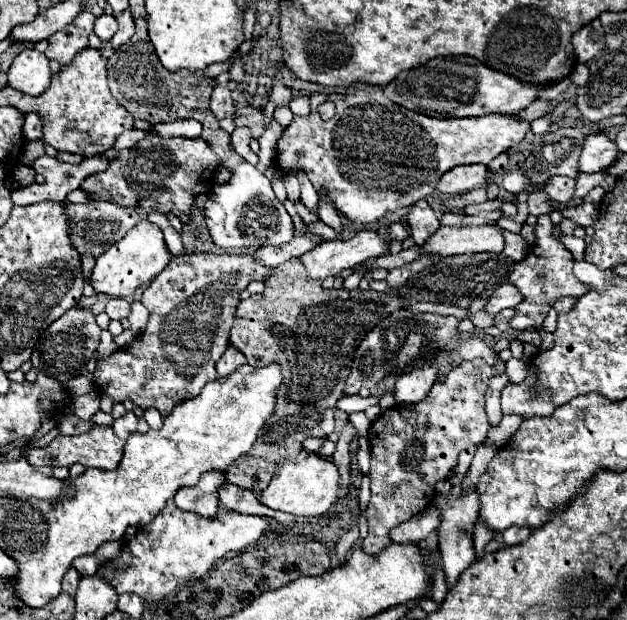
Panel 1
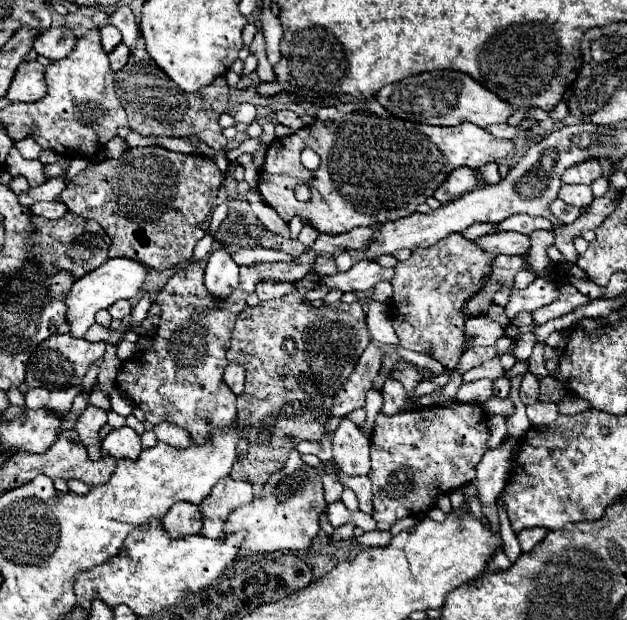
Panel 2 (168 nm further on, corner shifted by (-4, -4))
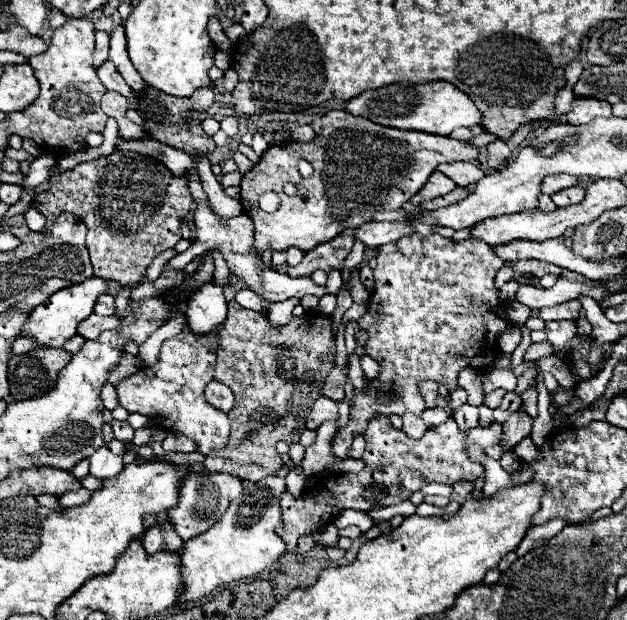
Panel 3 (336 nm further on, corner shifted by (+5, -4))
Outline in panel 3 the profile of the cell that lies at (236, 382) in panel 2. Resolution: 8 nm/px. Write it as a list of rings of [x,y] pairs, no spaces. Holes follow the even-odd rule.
[[[211,380],[205,388],[205,398],[209,404],[213,404],[215,408],[223,410],[223,412],[229,412],[233,408],[233,402],[235,402],[235,396],[231,392],[231,388],[227,388],[227,384],[219,382],[219,380]]]

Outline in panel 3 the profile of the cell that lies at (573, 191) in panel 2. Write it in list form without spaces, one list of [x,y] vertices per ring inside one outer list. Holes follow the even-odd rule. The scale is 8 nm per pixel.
[[[571,186],[571,188],[565,188],[565,190],[559,190],[555,194],[551,194],[553,202],[557,206],[573,206],[573,204],[579,204],[583,198],[585,198],[585,190],[581,186]]]

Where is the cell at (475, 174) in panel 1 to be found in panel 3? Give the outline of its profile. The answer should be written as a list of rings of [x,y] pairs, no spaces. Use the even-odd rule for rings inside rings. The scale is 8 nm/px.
[[[433,172],[433,176],[427,180],[427,184],[411,198],[411,202],[413,204],[421,204],[421,202],[425,202],[425,200],[433,200],[433,198],[437,198],[437,196],[445,196],[445,194],[449,194],[451,190],[455,190],[457,188],[457,184],[449,178],[449,176],[445,176],[443,172]]]

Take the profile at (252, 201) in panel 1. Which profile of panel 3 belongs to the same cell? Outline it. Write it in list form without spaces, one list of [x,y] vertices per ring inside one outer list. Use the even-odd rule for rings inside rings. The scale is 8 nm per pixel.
[[[207,282],[189,298],[187,304],[189,308],[185,316],[195,334],[207,334],[223,326],[227,316],[227,300],[223,294],[223,286]]]

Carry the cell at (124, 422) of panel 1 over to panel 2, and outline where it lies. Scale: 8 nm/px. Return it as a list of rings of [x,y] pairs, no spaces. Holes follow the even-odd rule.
[[[128,426],[112,430],[102,440],[102,452],[104,456],[110,456],[114,460],[136,460],[142,452],[140,436]]]

